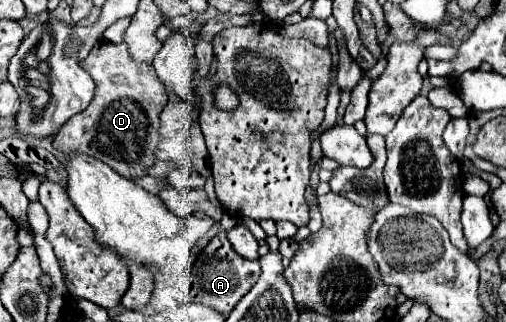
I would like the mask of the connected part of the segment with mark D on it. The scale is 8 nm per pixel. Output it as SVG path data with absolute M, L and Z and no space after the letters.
M99 41L91 53L81 61L81 67L91 75L95 81L95 95L89 107L77 115L73 115L57 133L53 139L53 147L63 153L85 153L93 159L99 159L107 163L111 169L115 169L123 177L139 177L145 175L147 169L155 163L155 149L159 143L159 113L167 105L167 95L163 91L163 85L159 83L153 67L149 63L137 63L131 59L125 43L109 43Z

